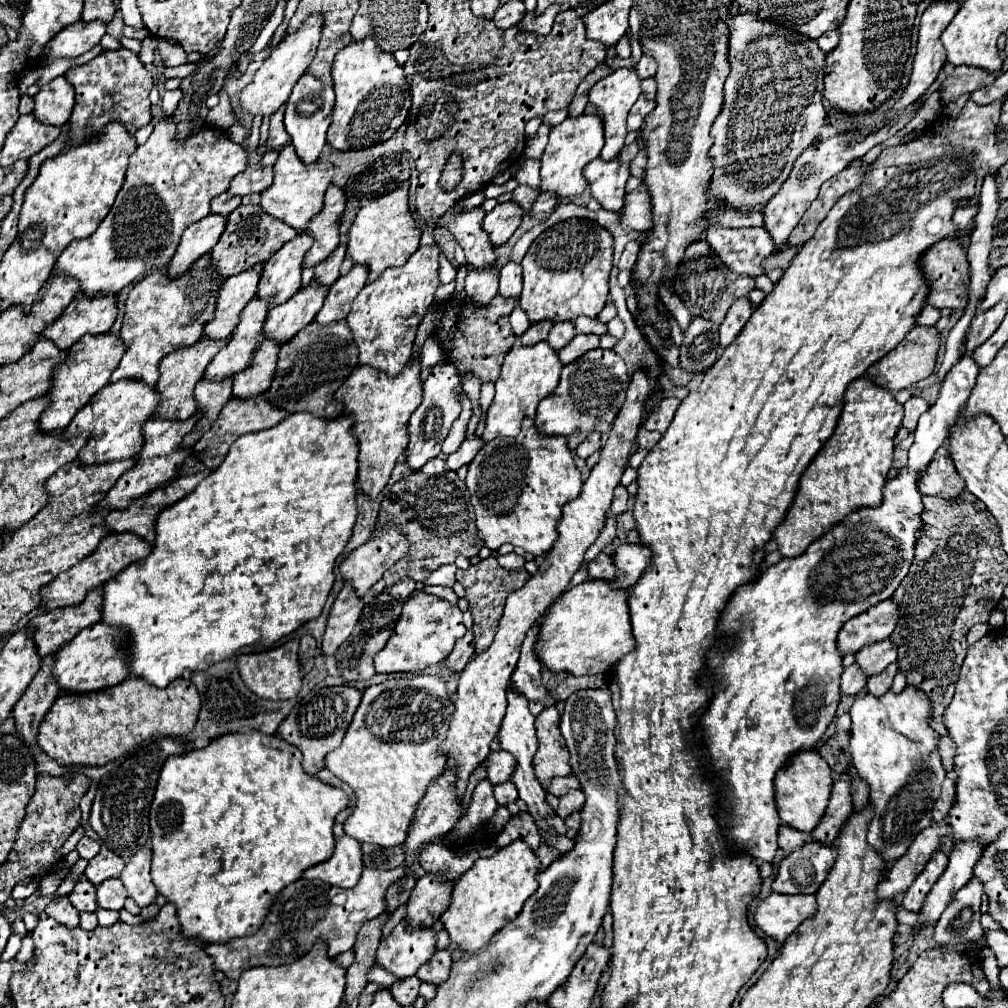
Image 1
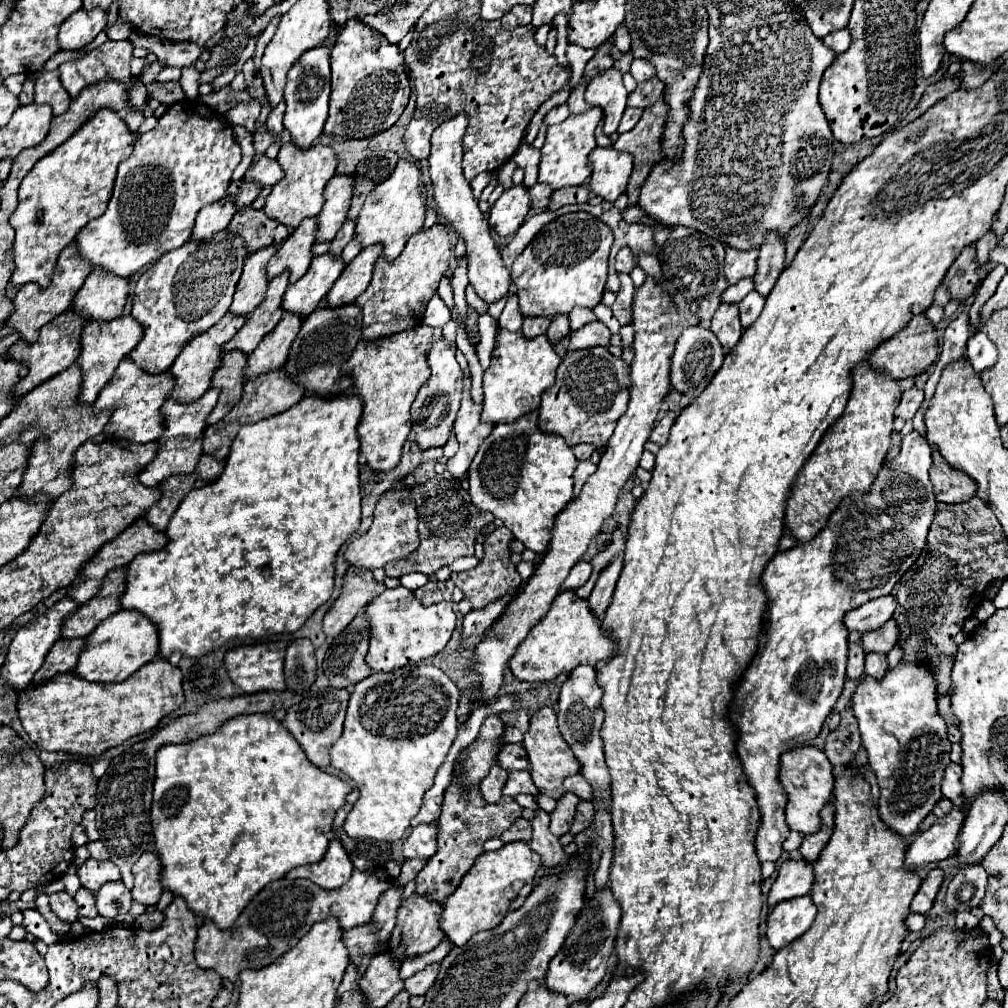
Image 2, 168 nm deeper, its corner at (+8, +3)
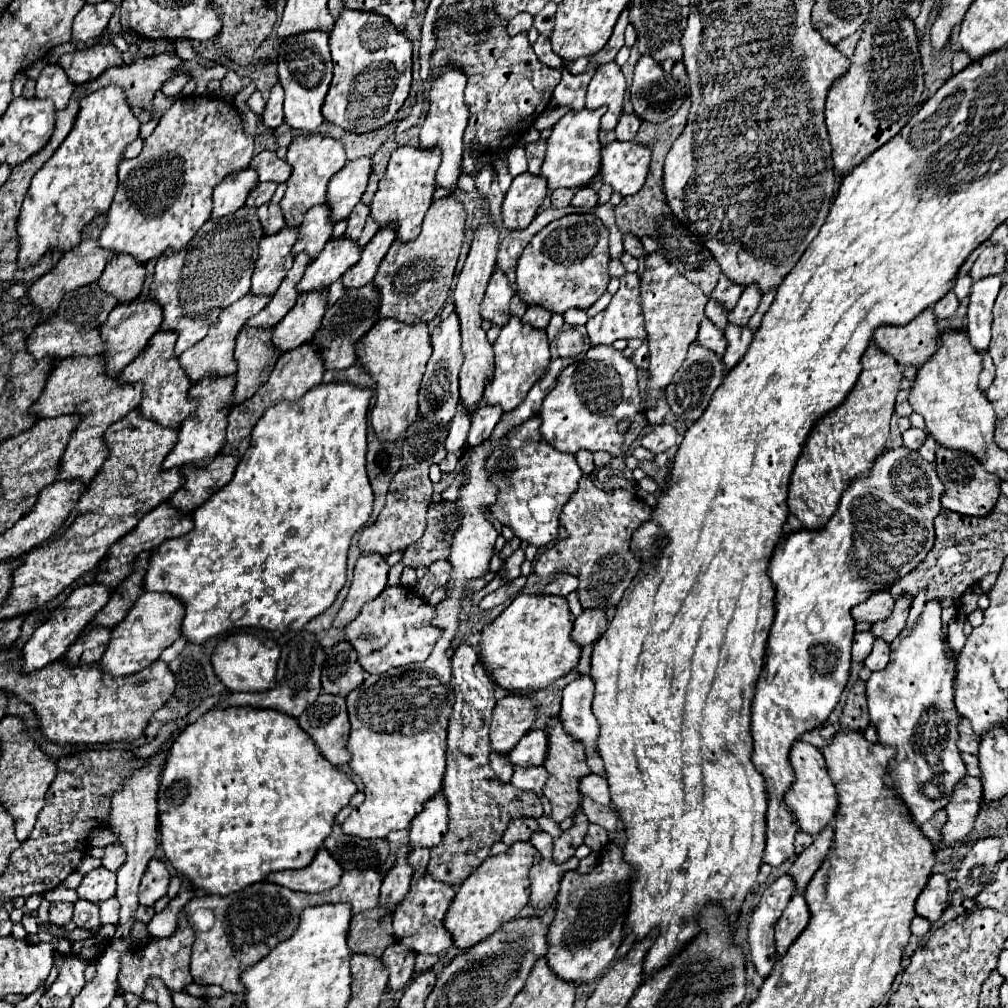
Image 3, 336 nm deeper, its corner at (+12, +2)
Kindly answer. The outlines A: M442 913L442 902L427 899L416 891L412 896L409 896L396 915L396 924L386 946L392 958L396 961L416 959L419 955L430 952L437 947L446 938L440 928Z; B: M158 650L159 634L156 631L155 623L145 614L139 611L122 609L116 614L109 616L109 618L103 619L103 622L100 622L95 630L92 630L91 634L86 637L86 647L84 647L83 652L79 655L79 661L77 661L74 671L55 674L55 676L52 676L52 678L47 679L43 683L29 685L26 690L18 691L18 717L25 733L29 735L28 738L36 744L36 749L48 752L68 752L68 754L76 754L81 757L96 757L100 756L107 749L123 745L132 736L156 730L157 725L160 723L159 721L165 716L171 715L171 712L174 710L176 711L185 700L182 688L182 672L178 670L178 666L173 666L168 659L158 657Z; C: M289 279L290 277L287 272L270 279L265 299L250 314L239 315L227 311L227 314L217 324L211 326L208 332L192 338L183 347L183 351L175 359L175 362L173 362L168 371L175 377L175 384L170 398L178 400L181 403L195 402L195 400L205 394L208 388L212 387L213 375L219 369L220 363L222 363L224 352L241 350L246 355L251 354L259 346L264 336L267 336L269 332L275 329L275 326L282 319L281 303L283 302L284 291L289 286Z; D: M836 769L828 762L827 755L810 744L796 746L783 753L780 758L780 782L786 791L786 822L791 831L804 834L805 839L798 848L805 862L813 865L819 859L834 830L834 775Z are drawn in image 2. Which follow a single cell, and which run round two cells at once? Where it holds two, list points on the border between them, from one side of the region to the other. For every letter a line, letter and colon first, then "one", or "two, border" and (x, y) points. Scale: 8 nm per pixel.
A: one
B: two, border (156, 655), (125, 679), (117, 682), (91, 681), (81, 677), (74, 670)
C: two, border (250, 314), (241, 327), (222, 347), (224, 351)
D: two, border (832, 799), (819, 812), (821, 819), (819, 829), (805, 836)

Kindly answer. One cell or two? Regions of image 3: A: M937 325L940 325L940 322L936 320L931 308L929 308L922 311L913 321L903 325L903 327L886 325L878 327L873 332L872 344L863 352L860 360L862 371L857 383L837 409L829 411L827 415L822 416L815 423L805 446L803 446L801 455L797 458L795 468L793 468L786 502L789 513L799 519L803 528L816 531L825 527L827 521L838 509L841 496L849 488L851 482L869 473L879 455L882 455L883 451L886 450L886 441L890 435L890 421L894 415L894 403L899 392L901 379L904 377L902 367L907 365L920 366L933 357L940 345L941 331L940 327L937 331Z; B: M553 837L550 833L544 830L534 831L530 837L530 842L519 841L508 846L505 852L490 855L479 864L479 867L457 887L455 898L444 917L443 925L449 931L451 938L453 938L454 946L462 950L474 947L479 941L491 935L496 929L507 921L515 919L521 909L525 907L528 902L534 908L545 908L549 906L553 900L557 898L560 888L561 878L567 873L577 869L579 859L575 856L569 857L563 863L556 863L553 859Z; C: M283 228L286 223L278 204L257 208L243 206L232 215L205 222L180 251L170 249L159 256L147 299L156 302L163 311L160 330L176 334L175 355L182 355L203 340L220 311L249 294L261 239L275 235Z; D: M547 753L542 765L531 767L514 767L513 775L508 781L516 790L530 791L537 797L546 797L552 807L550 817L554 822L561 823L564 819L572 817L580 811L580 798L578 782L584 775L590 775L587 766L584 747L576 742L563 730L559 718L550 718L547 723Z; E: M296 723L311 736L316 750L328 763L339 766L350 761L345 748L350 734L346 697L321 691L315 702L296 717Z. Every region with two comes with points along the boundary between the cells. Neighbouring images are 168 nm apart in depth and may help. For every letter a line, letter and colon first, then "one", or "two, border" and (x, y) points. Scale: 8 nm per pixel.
A: two, border (872, 344), (874, 343), (886, 352), (901, 367)
B: two, border (530, 842), (536, 852), (528, 870), (530, 901)
C: two, border (256, 208), (255, 217), (264, 235)
D: two, border (542, 765), (547, 773), (546, 781), (541, 790), (542, 795)
E: one

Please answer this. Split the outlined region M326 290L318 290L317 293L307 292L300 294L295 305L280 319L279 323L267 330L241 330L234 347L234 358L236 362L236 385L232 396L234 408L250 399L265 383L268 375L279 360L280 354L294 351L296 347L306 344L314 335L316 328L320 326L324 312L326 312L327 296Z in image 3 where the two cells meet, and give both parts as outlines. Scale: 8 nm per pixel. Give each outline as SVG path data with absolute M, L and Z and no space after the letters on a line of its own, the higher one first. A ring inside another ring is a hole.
M318 290L317 293L299 295L291 310L272 327L273 350L280 354L288 353L312 338L326 312L326 294L326 290Z
M272 328L240 331L234 347L236 385L231 408L250 399L279 360L280 353L273 350L271 334Z

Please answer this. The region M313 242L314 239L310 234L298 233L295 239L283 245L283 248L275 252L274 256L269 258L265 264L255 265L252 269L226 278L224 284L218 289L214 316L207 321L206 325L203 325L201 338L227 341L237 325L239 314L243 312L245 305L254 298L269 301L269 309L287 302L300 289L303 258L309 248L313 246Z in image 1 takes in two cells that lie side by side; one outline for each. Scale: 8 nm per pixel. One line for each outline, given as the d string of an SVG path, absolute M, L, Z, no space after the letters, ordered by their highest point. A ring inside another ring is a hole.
M298 233L295 239L283 245L282 249L262 264L256 298L269 301L269 309L287 302L299 291L303 258L313 242L310 234Z
M259 264L226 278L218 289L214 316L203 325L201 338L228 340L245 305L256 298L261 272L262 264Z

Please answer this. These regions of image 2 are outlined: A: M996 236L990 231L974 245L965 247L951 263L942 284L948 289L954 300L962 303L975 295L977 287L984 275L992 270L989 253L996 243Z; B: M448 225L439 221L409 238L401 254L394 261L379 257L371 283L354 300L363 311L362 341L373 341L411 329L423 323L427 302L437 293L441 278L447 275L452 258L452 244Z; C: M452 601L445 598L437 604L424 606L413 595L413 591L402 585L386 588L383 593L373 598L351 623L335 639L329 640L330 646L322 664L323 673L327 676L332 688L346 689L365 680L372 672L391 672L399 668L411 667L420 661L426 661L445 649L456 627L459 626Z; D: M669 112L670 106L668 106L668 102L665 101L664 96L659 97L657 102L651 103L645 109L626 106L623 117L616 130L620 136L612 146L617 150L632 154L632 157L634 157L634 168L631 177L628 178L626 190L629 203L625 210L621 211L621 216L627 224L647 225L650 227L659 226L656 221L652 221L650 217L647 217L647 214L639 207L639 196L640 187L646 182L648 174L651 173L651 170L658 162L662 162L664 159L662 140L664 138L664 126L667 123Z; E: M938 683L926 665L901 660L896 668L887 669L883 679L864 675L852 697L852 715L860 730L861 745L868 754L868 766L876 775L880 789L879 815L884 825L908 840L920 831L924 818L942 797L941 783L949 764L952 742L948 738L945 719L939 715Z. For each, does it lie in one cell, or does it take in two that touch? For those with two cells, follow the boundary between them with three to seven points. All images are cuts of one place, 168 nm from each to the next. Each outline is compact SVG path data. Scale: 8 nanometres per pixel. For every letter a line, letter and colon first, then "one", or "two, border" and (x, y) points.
A: two, border (974, 245), (976, 260), (985, 273)
B: one
C: two, border (364, 613), (369, 630), (368, 647), (364, 661), (372, 671)
D: two, border (643, 109), (634, 126), (620, 134)
E: one

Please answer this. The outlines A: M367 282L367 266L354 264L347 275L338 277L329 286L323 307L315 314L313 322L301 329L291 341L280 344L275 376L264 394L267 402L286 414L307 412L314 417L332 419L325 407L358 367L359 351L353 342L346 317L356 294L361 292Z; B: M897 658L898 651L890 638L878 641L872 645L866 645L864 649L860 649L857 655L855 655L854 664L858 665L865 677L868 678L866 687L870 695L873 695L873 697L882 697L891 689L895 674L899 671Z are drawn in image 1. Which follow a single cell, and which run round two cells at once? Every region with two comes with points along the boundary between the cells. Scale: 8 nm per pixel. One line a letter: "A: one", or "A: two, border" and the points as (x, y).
A: two, border (345, 320), (340, 319), (326, 324), (313, 322)
B: two, border (896, 662), (891, 662), (868, 678)

